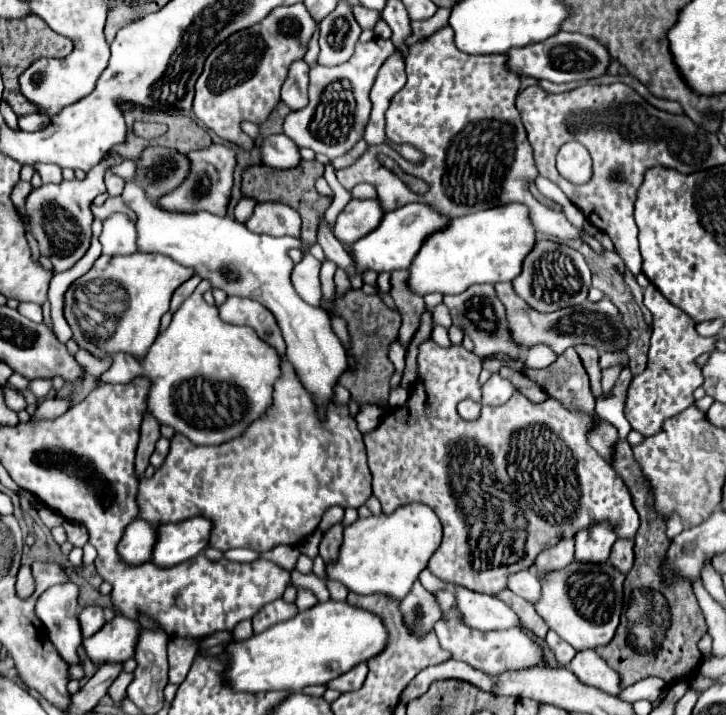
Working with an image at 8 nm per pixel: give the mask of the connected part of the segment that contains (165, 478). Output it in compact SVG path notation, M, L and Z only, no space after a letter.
M228 296L222 306L218 306L220 318L230 324L250 326L258 332L262 340L278 348L282 356L282 378L278 380L274 388L274 406L270 408L262 420L256 420L242 438L232 440L230 444L220 446L194 446L186 436L174 434L170 440L170 452L164 460L164 464L154 472L152 478L140 478L138 486L138 518L146 520L148 524L166 524L170 520L186 520L192 516L204 516L212 522L210 542L208 546L214 546L222 552L230 548L250 548L256 552L272 550L280 544L296 546L300 544L308 534L312 534L326 508L338 504L342 508L358 508L362 506L368 496L372 494L370 482L370 470L366 464L366 450L362 442L362 434L356 428L356 420L348 414L346 406L330 404L326 420L320 422L314 404L310 400L310 394L298 384L298 378L294 376L294 370L284 360L284 340L280 334L280 328L272 316L270 310L266 310L262 304L240 298L240 296Z

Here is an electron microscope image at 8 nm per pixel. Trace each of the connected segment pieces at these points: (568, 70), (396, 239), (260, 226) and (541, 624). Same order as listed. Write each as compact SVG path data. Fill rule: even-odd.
M558 32L550 36L550 40L544 40L542 44L530 44L530 48L512 48L508 52L506 68L518 76L532 76L536 80L552 80L556 84L560 82L572 82L572 80L590 80L598 78L606 72L610 64L610 56L598 40L582 34L572 32Z
M406 204L398 210L384 214L376 230L350 246L354 270L358 274L364 274L366 270L374 270L376 274L380 274L410 268L410 260L414 260L414 256L418 254L418 248L422 246L426 234L430 236L430 232L436 232L436 228L442 228L442 224L448 224L448 220L438 216L432 208L426 208L424 204Z
M280 202L256 204L252 216L246 220L246 228L254 234L268 236L300 236L300 216L294 208Z
M510 588L502 590L502 592L498 594L498 598L500 598L502 602L506 602L506 604L520 616L520 620L522 620L522 628L532 630L538 638L546 638L548 624L538 616L534 604L530 604L528 600L522 600L522 598L516 596L514 592L510 592Z

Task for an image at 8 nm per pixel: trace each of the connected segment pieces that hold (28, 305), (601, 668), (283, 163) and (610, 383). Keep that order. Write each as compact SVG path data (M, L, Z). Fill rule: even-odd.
M22 302L18 306L18 312L26 318L30 318L32 322L42 322L42 306L34 304L34 302Z
M578 652L568 668L584 682L602 688L610 694L620 694L624 688L620 684L620 674L612 670L596 652Z
M274 134L260 144L260 162L270 168L294 168L300 162L298 146L284 134Z
M615 365L602 371L601 385L603 392L610 392L610 390L615 386L618 380L618 375L622 371L623 367L620 365Z

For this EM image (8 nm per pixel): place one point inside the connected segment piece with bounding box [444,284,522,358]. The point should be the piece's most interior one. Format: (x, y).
(479, 313)

